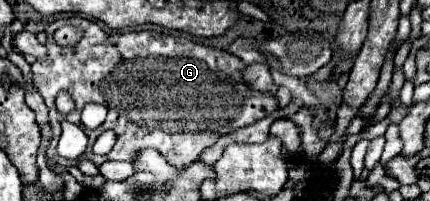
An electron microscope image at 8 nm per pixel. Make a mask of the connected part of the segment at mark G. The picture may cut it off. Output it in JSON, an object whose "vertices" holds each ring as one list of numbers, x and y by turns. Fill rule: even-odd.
{"vertices":[[78,16,48,24,46,34,48,54,32,64,32,76,50,110,52,138,44,154,46,162,54,162,66,170,70,166,78,166,82,160,92,160,96,166,108,160,136,160,138,152,144,148,156,148,172,166,186,168,196,162,196,156,204,148,212,146,220,136,242,126,250,126,278,108,278,100,274,96,256,92,244,84,240,70,246,64,242,60,224,50,196,44,184,36,170,36,154,30,108,34,96,22],[65,24,84,30,84,38,72,48,62,48,52,40,54,30],[126,54,132,54,132,60,126,60],[60,90,68,90,76,104,76,110,68,116,58,114,54,106],[88,102,104,104,108,108,108,118,102,128,84,128,90,142,80,160,64,160,56,152,60,122,68,118,68,122,80,126,80,112],[110,128,116,132,118,140,110,154,96,156,92,152,94,140]]}

